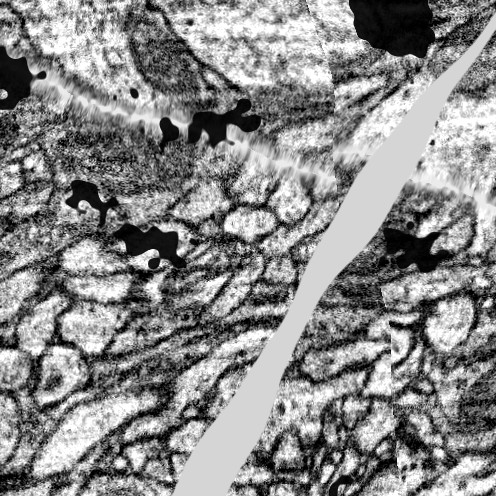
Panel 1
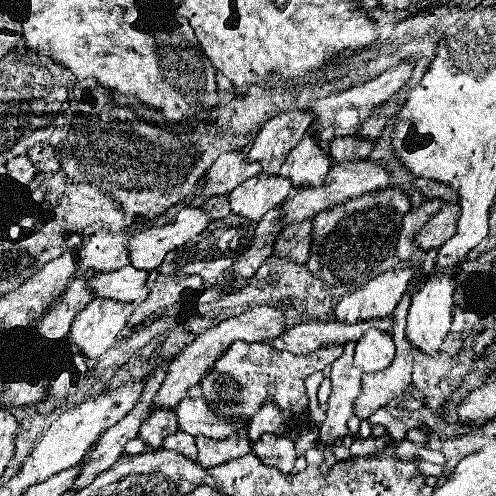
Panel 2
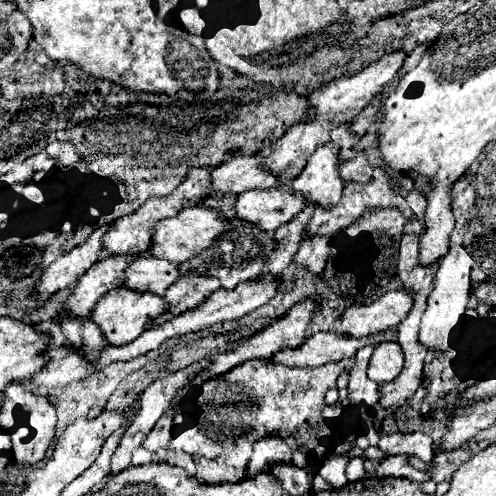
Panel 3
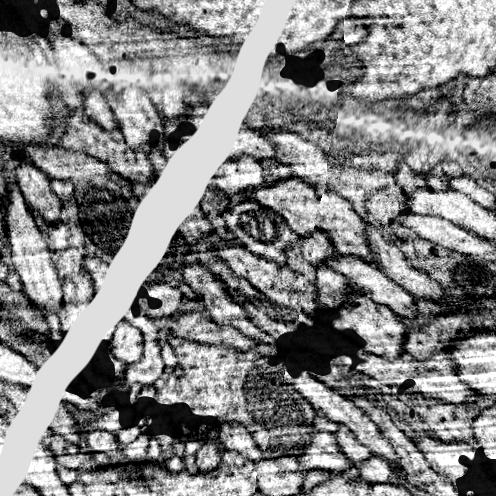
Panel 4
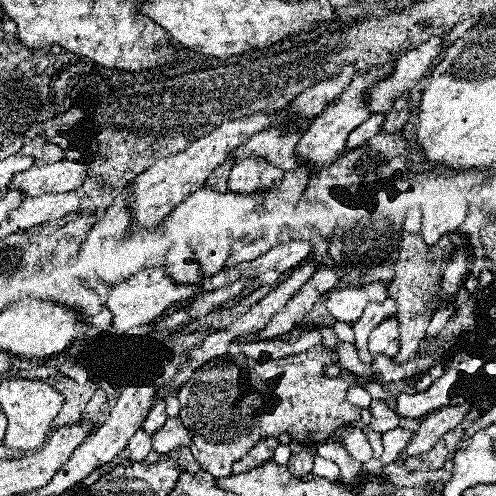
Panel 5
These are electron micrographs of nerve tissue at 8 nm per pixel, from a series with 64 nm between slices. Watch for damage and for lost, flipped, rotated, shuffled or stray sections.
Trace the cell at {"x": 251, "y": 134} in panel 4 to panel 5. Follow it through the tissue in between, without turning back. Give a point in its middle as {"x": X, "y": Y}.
{"x": 281, "y": 150}

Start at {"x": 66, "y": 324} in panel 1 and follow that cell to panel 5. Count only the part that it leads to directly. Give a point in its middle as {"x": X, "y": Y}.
{"x": 142, "y": 298}

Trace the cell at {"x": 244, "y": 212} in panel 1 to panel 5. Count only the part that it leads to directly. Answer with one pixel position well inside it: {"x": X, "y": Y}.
{"x": 254, "y": 175}

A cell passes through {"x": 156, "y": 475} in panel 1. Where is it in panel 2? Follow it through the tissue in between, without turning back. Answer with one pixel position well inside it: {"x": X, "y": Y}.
{"x": 180, "y": 442}

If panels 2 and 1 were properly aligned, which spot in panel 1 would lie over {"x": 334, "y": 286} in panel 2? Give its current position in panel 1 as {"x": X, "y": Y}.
{"x": 351, "y": 305}

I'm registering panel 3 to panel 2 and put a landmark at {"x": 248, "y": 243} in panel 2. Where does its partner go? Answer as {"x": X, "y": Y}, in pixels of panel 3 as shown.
{"x": 259, "y": 259}

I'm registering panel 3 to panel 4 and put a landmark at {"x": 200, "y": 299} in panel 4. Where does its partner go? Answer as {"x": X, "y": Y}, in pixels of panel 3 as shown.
{"x": 317, "y": 321}

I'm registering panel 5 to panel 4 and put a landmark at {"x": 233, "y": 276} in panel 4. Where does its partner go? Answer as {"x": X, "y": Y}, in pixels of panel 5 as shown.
{"x": 274, "y": 284}

